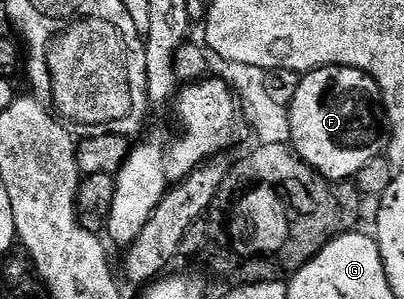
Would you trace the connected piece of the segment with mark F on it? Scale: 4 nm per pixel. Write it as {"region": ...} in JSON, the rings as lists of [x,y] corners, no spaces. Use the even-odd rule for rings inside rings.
{"region":[[[327,65],[301,76],[289,113],[290,145],[295,156],[333,183],[355,178],[386,145],[386,114],[378,83],[354,67]]]}

